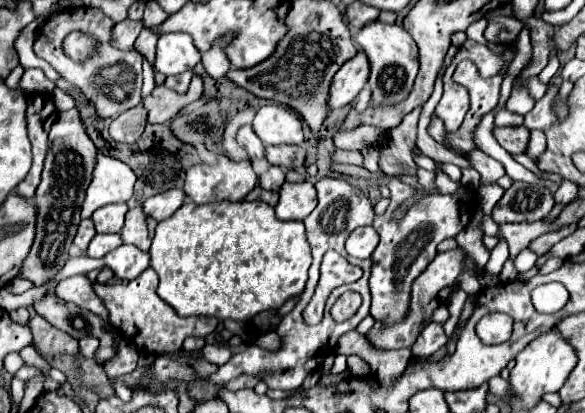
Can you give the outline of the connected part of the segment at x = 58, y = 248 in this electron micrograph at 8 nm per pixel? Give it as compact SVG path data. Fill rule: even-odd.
M75 108L67 112L59 112L59 118L51 128L51 146L45 158L41 184L37 186L35 192L35 204L37 204L35 240L29 256L25 258L19 270L19 278L33 282L33 286L43 286L49 280L53 280L55 274L63 268L63 264L69 258L67 250L71 248L73 238L77 234L77 226L81 222L79 212L85 200L85 190L91 182L95 156L97 156L97 148L87 136L79 112Z

